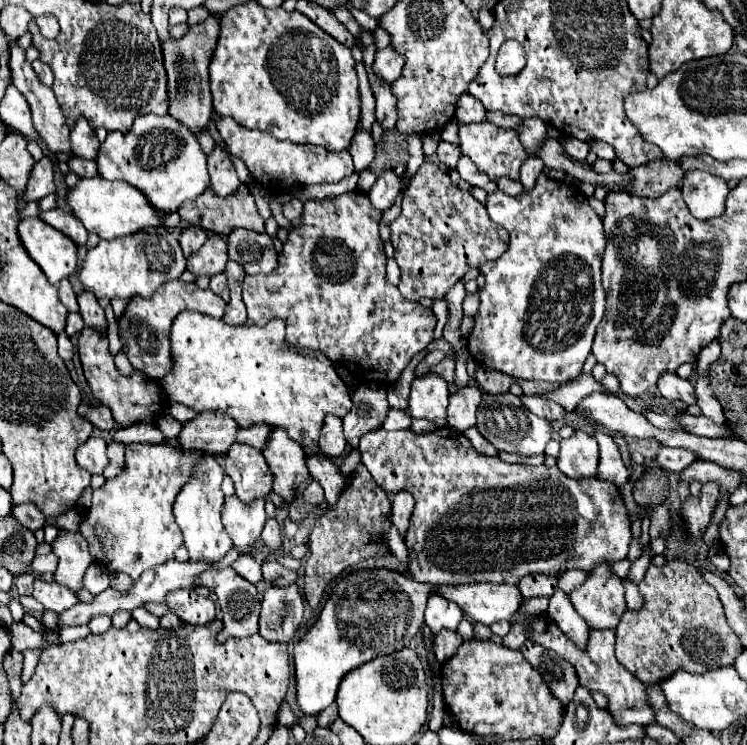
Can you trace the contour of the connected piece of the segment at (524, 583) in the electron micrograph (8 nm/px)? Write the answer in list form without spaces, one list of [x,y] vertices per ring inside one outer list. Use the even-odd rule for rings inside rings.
[[[530,574],[518,582],[518,588],[524,598],[552,596],[554,590],[558,588],[558,580],[552,576],[546,576],[546,574]]]

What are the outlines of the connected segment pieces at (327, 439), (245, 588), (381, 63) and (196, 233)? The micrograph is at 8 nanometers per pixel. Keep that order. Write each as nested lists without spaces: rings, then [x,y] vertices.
[[[328,414],[324,418],[318,448],[328,458],[338,458],[346,452],[346,438],[344,438],[342,419]]]
[[[224,568],[224,570],[208,570],[200,580],[196,580],[198,584],[214,590],[214,594],[218,596],[218,604],[222,608],[222,620],[226,624],[226,628],[222,630],[222,634],[228,636],[236,636],[236,638],[246,638],[258,632],[258,614],[260,614],[260,594],[256,590],[254,584],[250,584],[248,580],[244,580],[242,576],[238,576],[232,568]]]
[[[386,46],[376,52],[374,72],[382,80],[386,80],[386,82],[396,80],[396,76],[400,76],[400,72],[402,72],[402,66],[404,66],[404,56],[400,56],[400,52],[396,52],[392,46]]]
[[[186,226],[186,228],[182,230],[182,234],[180,234],[180,246],[182,246],[184,256],[190,256],[190,254],[198,252],[206,238],[208,238],[208,234],[204,234],[204,230],[202,230],[202,228]]]

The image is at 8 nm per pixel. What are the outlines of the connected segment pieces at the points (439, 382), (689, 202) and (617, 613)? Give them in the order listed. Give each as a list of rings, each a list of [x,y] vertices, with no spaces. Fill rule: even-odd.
[[[420,376],[412,382],[412,392],[408,400],[410,418],[426,418],[436,424],[436,428],[446,426],[446,406],[448,388],[440,376]]]
[[[692,170],[682,180],[682,198],[690,214],[698,220],[722,216],[724,202],[730,192],[728,182],[704,170]]]
[[[598,564],[596,568],[592,568],[588,572],[588,578],[584,580],[584,584],[580,584],[578,588],[574,588],[570,592],[570,600],[572,600],[572,606],[576,608],[576,612],[586,620],[586,624],[590,628],[616,628],[622,614],[626,612],[624,582],[620,576],[616,576],[612,572],[610,564]]]

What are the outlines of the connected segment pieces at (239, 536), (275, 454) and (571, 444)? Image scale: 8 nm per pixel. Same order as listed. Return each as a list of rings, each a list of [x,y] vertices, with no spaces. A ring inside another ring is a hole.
[[[230,496],[224,500],[222,524],[228,536],[232,538],[234,548],[238,550],[252,548],[264,530],[264,522],[266,522],[264,500],[252,500],[248,504],[238,500],[238,496]]]
[[[272,426],[272,436],[268,436],[268,444],[262,454],[274,476],[272,490],[286,502],[292,502],[296,488],[308,478],[302,446],[296,444],[282,428]]]
[[[576,432],[572,438],[560,442],[560,454],[558,454],[558,468],[568,478],[594,478],[598,468],[598,444],[596,440],[586,432]]]

